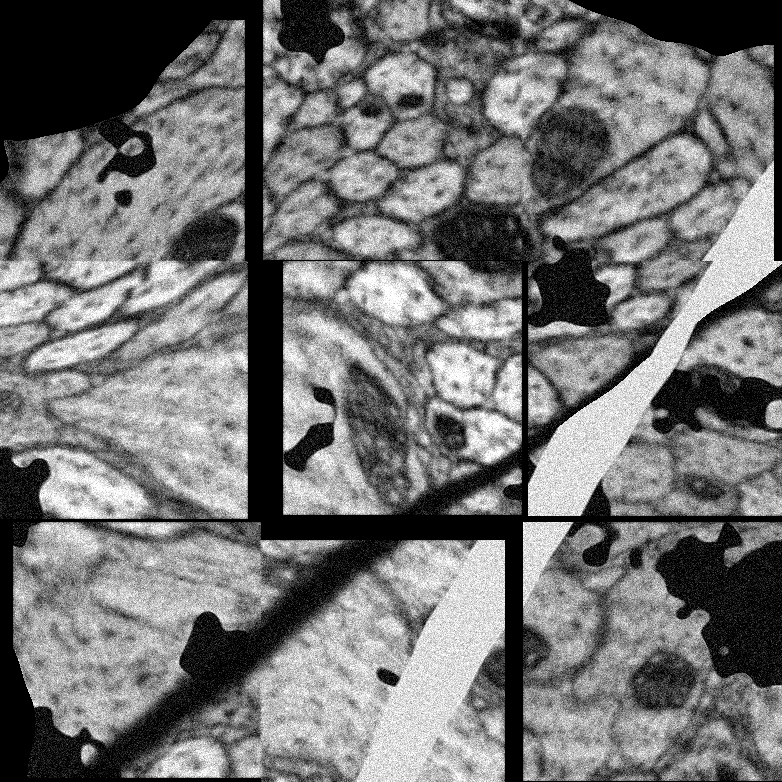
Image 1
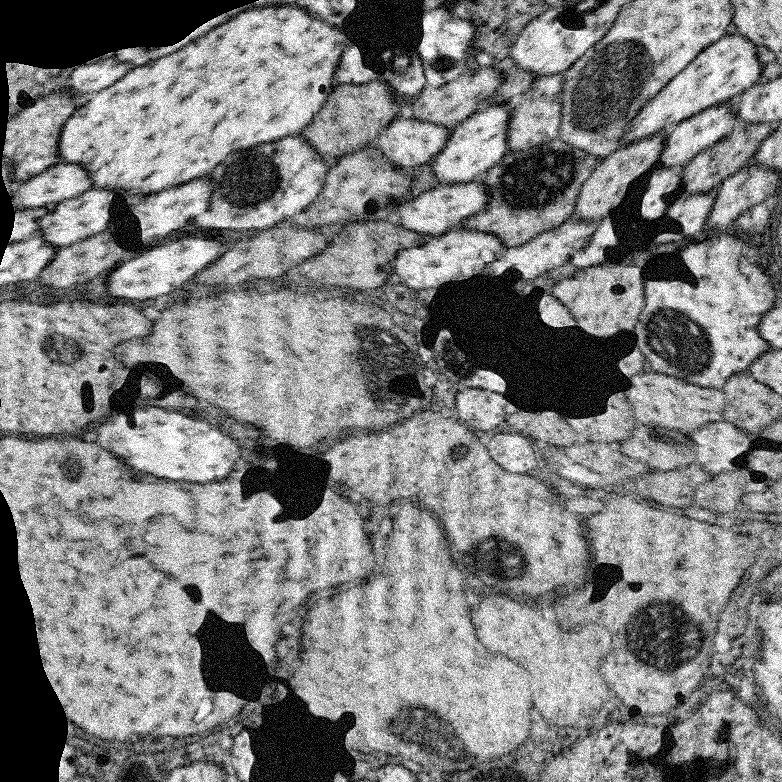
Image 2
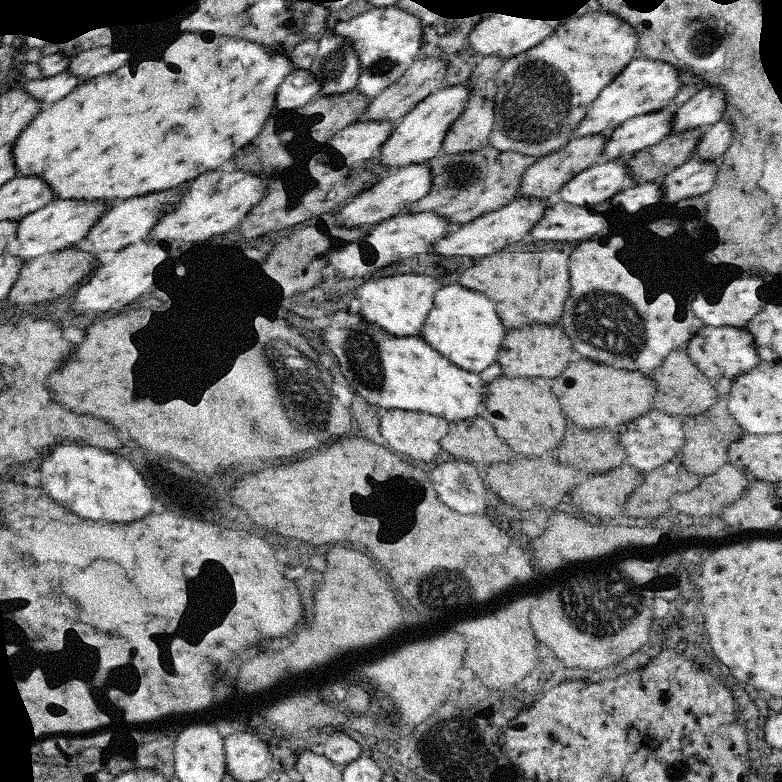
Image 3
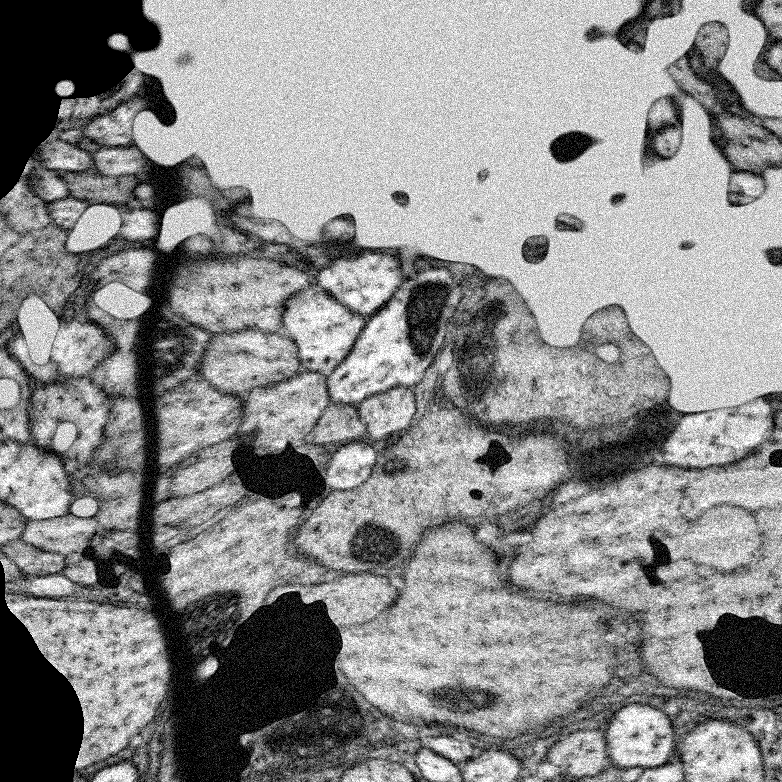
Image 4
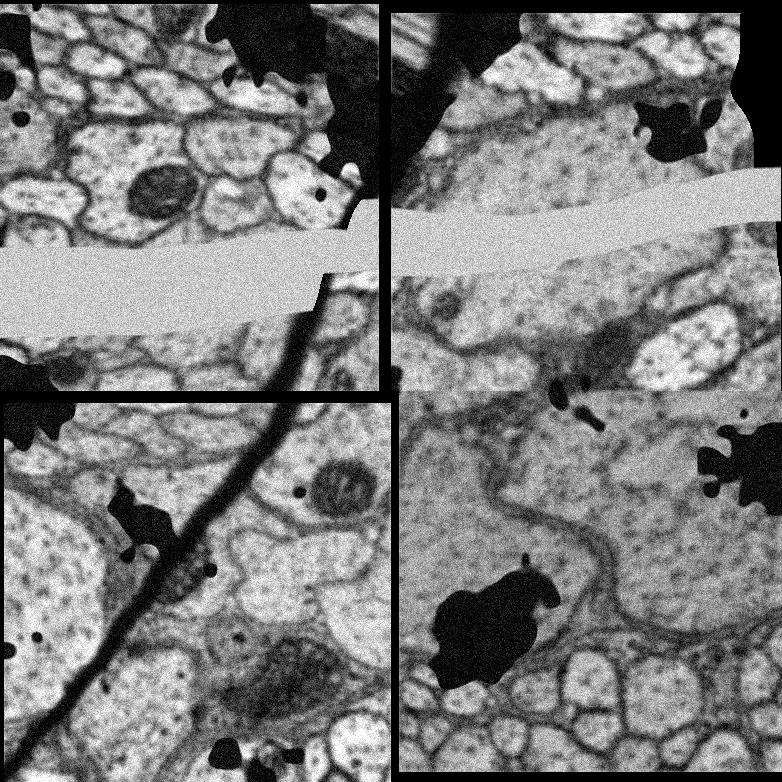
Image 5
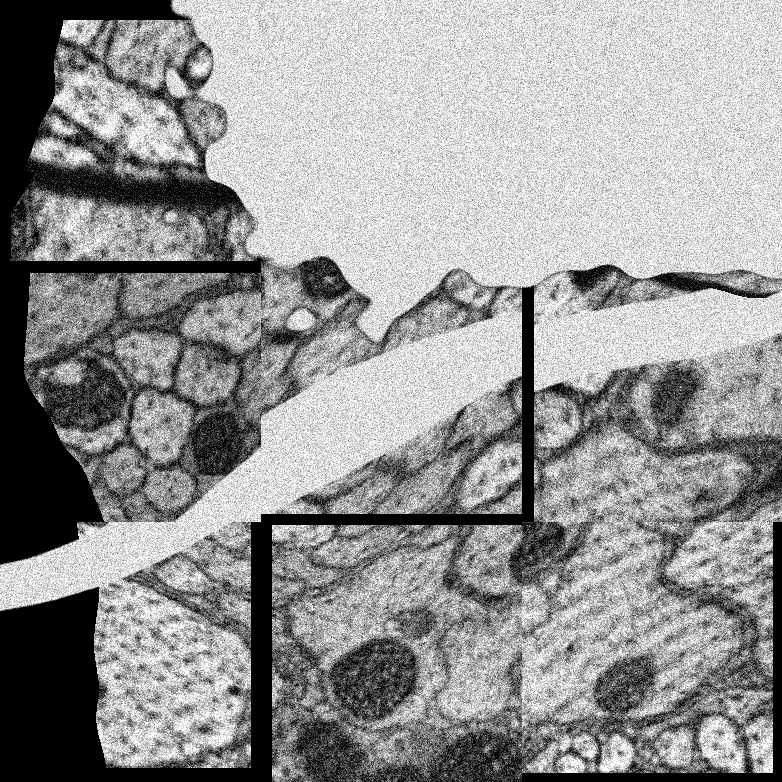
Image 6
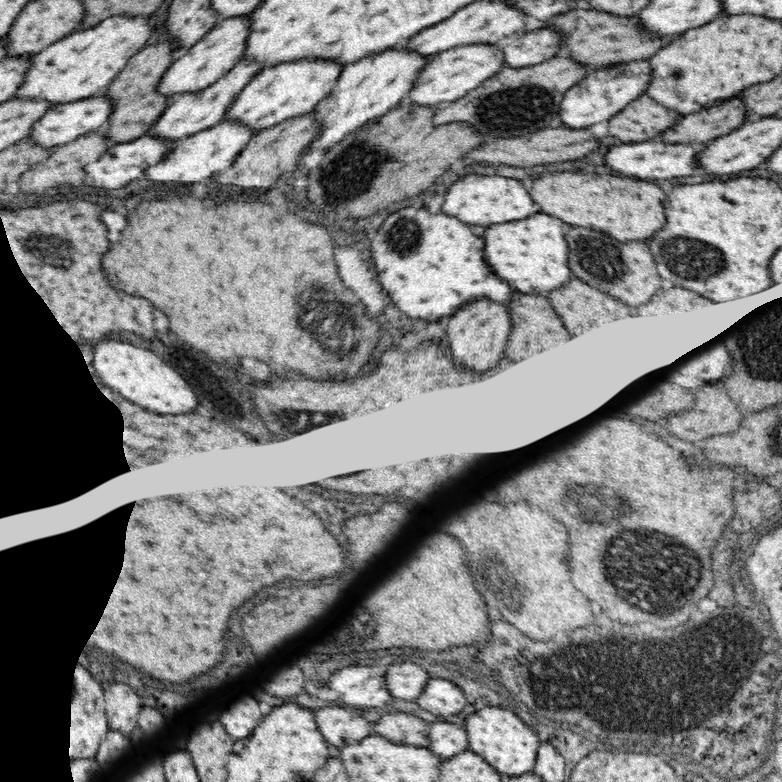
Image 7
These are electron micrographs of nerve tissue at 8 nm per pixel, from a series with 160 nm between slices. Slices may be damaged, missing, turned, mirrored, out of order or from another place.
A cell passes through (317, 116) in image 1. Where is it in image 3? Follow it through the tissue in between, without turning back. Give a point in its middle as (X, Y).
(297, 88)

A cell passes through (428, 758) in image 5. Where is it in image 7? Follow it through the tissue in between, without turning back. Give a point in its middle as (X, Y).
(468, 781)

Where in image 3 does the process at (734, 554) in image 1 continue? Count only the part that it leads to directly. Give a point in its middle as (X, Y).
(655, 495)

